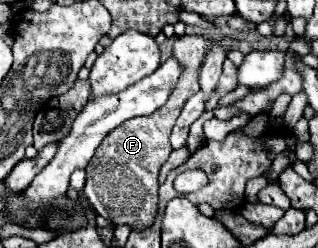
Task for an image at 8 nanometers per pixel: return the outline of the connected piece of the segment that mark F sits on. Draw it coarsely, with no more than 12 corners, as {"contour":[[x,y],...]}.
{"contour":[[204,38],[172,54],[168,102],[126,120],[88,162],[84,196],[114,226],[154,222],[170,132],[200,88]]}

